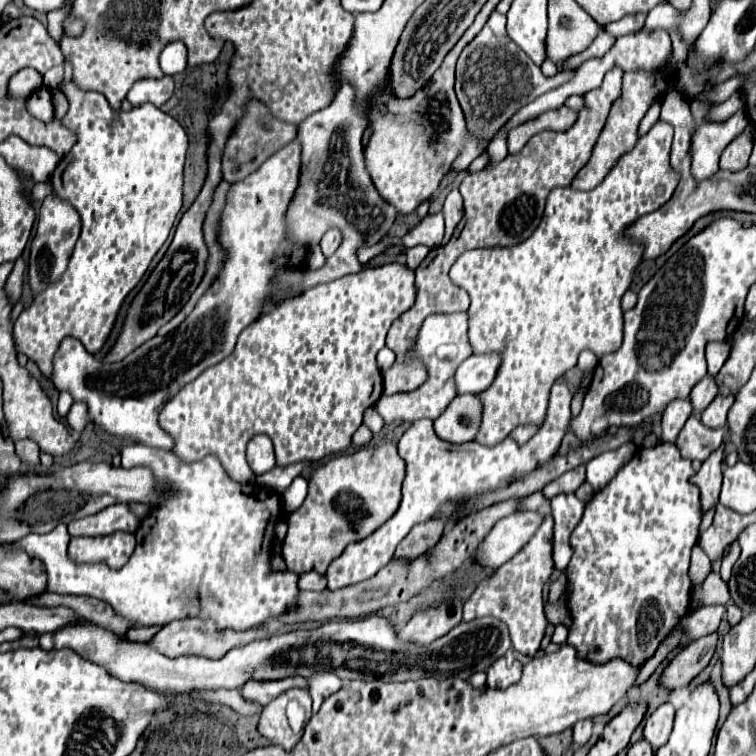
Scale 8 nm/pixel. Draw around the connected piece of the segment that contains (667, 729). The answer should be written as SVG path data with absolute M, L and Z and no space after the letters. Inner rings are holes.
M660 705L646 721L644 727L644 739L652 745L652 749L660 749L670 733L672 733L672 725L674 725L674 707L672 705Z

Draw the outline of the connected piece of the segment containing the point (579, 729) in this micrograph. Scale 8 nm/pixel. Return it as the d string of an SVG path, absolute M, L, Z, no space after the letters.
M590 719L578 721L578 723L572 727L572 743L574 743L576 747L586 745L586 741L590 739L590 733L592 733L592 721L590 721Z

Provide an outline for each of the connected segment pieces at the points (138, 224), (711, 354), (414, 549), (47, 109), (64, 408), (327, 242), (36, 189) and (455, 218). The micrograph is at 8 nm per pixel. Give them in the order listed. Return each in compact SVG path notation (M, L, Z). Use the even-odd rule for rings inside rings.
M62 81L58 87L70 101L70 109L62 123L76 133L78 141L62 159L64 165L56 195L76 207L82 219L82 233L62 277L40 291L13 326L17 352L32 359L48 379L52 379L52 359L62 339L78 339L88 353L98 353L106 343L126 295L140 283L154 255L168 239L174 219L182 207L182 169L188 149L188 137L180 123L154 105L140 105L128 113L122 111L116 115L106 97L96 91L84 91L74 81Z
M724 340L722 342L711 342L706 347L706 361L708 361L708 373L716 375L722 365L726 363L732 348L731 340Z
M430 519L426 523L416 525L408 537L404 537L400 541L400 545L396 547L394 559L406 559L406 561L414 561L416 557L420 557L422 553L426 553L426 549L432 549L442 533L444 533L444 521L442 519Z
M40 87L36 93L30 95L28 99L28 112L35 118L44 122L52 121L52 97L48 87Z
M60 391L58 397L58 405L56 405L56 411L58 411L58 417L62 417L62 419L64 419L64 417L68 415L68 411L70 411L72 403L74 403L72 395L68 395L66 391Z
M328 229L320 241L320 249L324 253L324 257L330 257L342 243L342 233L340 229Z
M50 182L36 183L31 191L31 198L41 202L52 191L53 188Z
M453 189L447 195L442 212L445 219L445 235L441 245L445 245L463 217L463 198L458 189Z

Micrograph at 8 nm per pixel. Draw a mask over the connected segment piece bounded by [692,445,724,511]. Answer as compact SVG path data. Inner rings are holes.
M724 445L718 447L700 467L700 471L692 477L692 483L700 489L702 499L702 511L708 511L718 503L718 493L722 485L722 457L724 457Z

